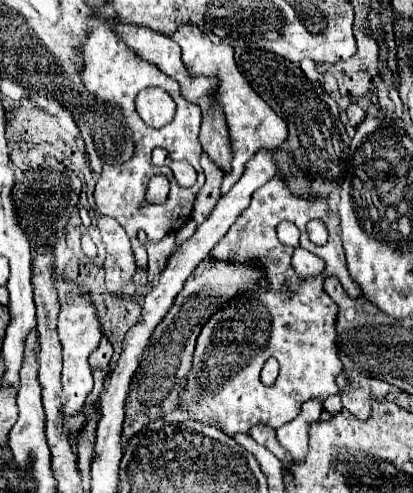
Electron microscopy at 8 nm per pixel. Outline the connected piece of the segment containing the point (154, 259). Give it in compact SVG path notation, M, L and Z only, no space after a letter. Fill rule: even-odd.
M144 231L138 232L138 239L144 244L148 255L148 282L154 280L156 274L160 274L160 270L166 266L174 246L176 246L176 232L166 234L160 242L150 242L147 240Z

